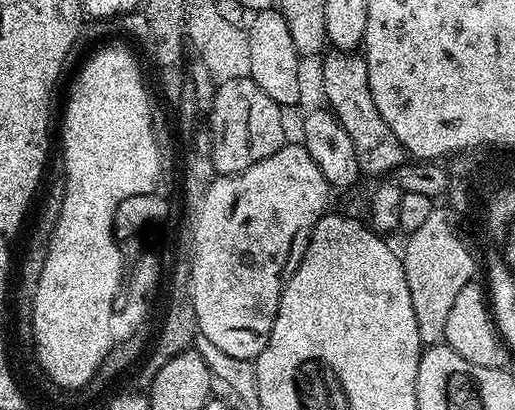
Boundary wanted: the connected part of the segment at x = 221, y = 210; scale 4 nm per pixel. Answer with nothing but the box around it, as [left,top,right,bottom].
[194,144,332,361]

